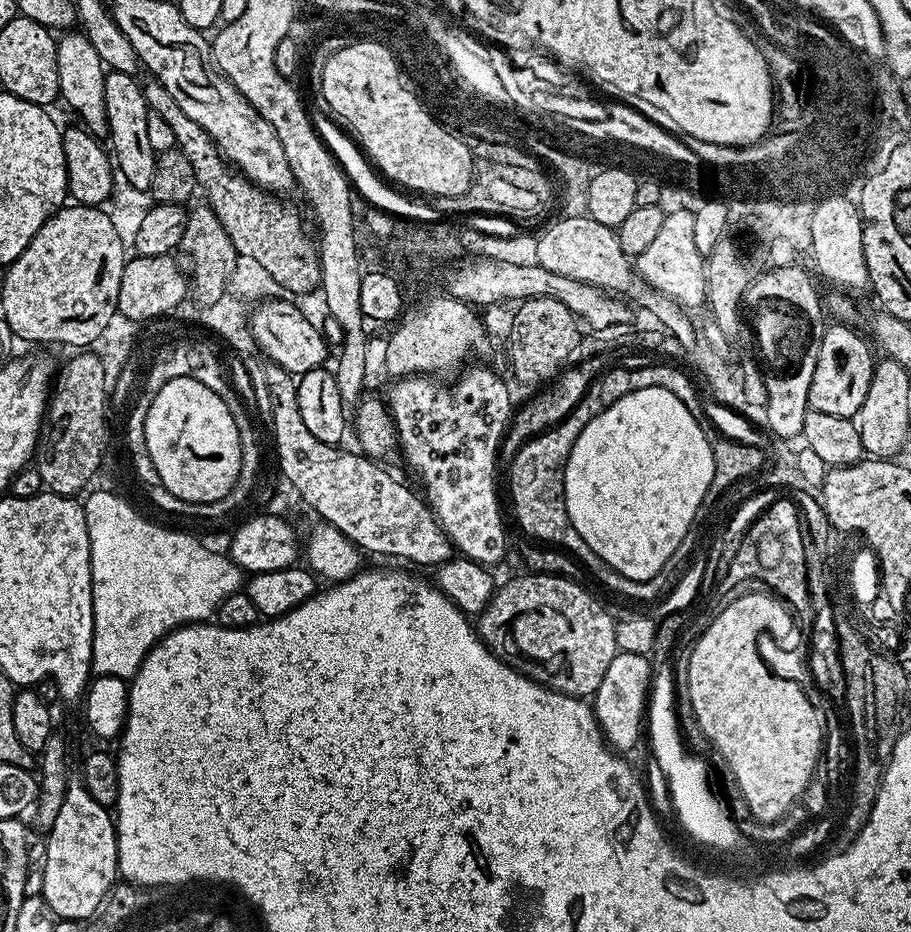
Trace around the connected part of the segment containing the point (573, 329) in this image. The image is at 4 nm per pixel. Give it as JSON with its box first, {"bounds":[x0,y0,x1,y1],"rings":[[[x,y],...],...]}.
{"bounds":[508,296,581,390],"rings":[[[536,296],[523,301],[517,308],[520,309],[513,314],[512,329],[508,332],[508,360],[512,363],[513,378],[532,388],[528,390],[536,390],[551,384],[577,355],[575,352],[580,344],[581,325],[576,315],[562,306],[558,298]]]}

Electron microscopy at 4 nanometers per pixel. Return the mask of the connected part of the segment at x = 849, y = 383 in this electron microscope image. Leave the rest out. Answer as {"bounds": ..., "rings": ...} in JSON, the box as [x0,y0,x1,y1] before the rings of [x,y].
{"bounds":[808,322,874,417],"rings":[[[832,322],[819,333],[821,349],[814,368],[814,378],[810,378],[808,407],[825,414],[855,417],[856,412],[866,402],[866,390],[870,390],[874,355],[868,344],[847,323]]]}

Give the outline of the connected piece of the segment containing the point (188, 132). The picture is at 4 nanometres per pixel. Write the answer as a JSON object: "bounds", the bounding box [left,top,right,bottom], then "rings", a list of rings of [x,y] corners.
{"bounds":[142,79,320,294],"rings":[[[145,79],[142,87],[149,112],[158,114],[158,118],[166,118],[170,130],[174,130],[176,147],[186,154],[186,158],[190,158],[190,166],[194,166],[196,183],[202,189],[202,196],[204,192],[203,199],[222,222],[226,234],[230,234],[237,257],[245,255],[254,258],[285,293],[303,294],[319,289],[320,250],[317,241],[308,237],[299,210],[287,204],[284,201],[287,199],[269,192],[267,188],[260,188],[237,172],[213,144],[210,134],[206,134],[198,122],[182,114],[178,102],[174,102],[170,90],[166,90],[160,80]]]}

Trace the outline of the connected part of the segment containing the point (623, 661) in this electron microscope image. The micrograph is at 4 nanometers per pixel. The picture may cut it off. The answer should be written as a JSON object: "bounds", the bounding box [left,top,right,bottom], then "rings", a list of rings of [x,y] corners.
{"bounds":[594,652,654,754],"rings":[[[617,652],[594,697],[594,711],[600,723],[600,731],[604,733],[608,747],[620,754],[628,754],[639,742],[640,727],[644,728],[646,724],[646,705],[650,700],[650,685],[654,680],[648,663],[649,657],[642,654]]]}

